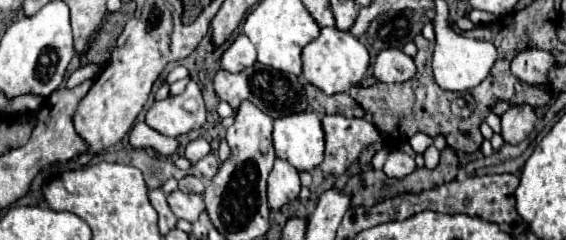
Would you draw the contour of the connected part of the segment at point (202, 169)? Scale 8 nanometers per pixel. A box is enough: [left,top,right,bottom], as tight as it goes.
[196,154,218,182]

